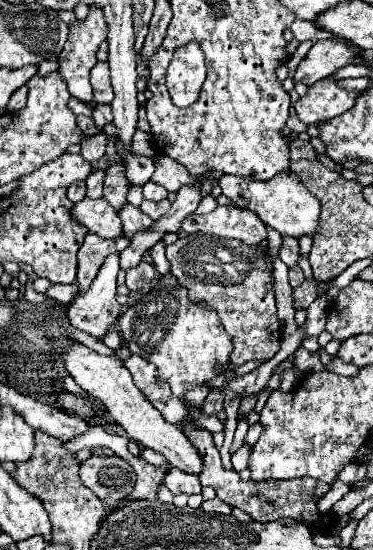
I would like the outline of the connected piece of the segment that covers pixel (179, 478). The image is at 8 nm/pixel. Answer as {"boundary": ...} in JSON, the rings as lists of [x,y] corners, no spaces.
{"boundary":[[[171,469],[166,473],[166,479],[164,479],[166,487],[178,495],[180,493],[186,493],[186,495],[192,495],[192,493],[200,493],[200,481],[198,481],[198,475],[188,475],[184,471],[179,469]]]}

